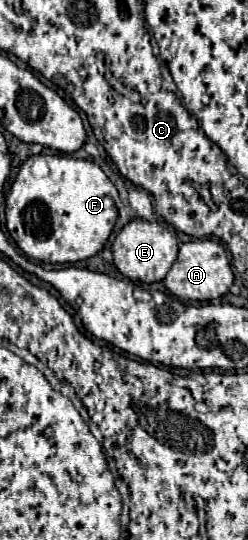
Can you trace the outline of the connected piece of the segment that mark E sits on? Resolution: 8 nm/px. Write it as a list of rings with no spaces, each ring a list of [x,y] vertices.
[[[132,219],[116,235],[112,243],[112,253],[114,253],[114,265],[124,277],[132,281],[142,281],[142,283],[156,283],[156,281],[162,281],[170,271],[178,255],[178,239],[168,227],[160,225],[158,221]]]

